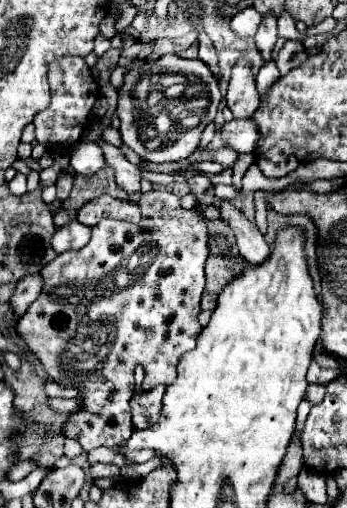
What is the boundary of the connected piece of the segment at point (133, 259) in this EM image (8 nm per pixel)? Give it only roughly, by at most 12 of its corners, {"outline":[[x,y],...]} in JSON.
{"outline":[[172,192],[40,270],[16,324],[84,390],[62,434],[132,436],[134,368],[194,348],[208,226]]}

